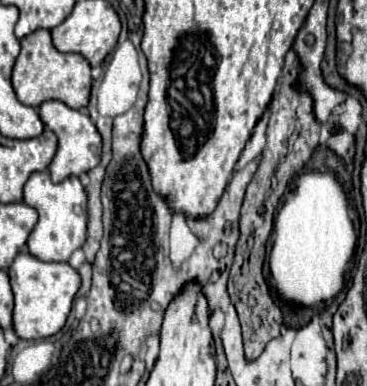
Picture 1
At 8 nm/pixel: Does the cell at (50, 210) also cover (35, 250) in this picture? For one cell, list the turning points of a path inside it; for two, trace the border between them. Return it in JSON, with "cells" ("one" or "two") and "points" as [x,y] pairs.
{"cells":"one","points":[[50,224]]}

